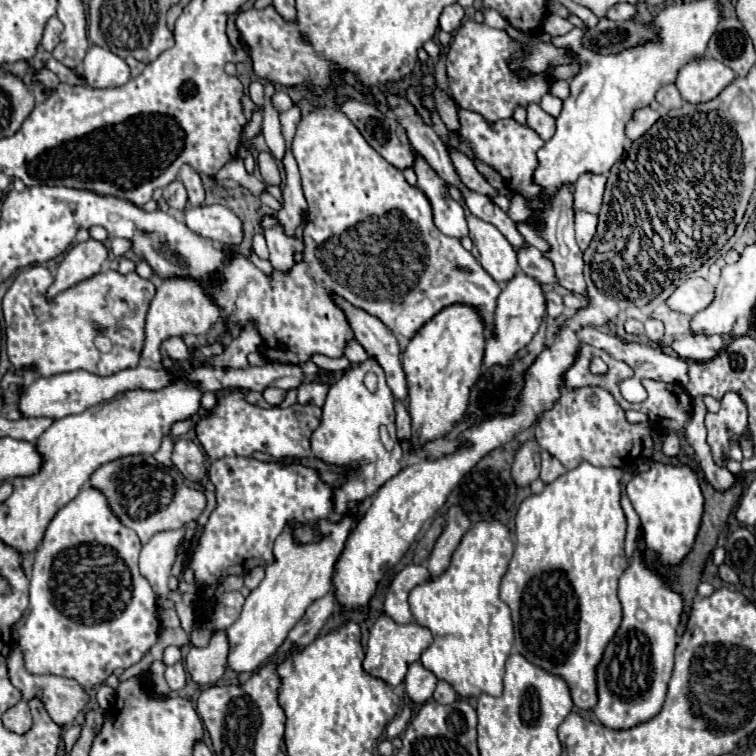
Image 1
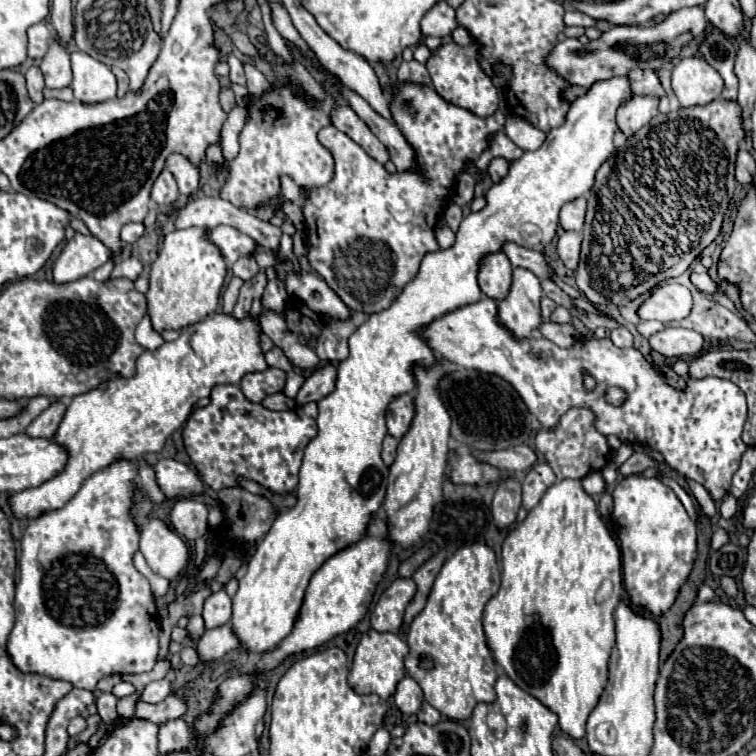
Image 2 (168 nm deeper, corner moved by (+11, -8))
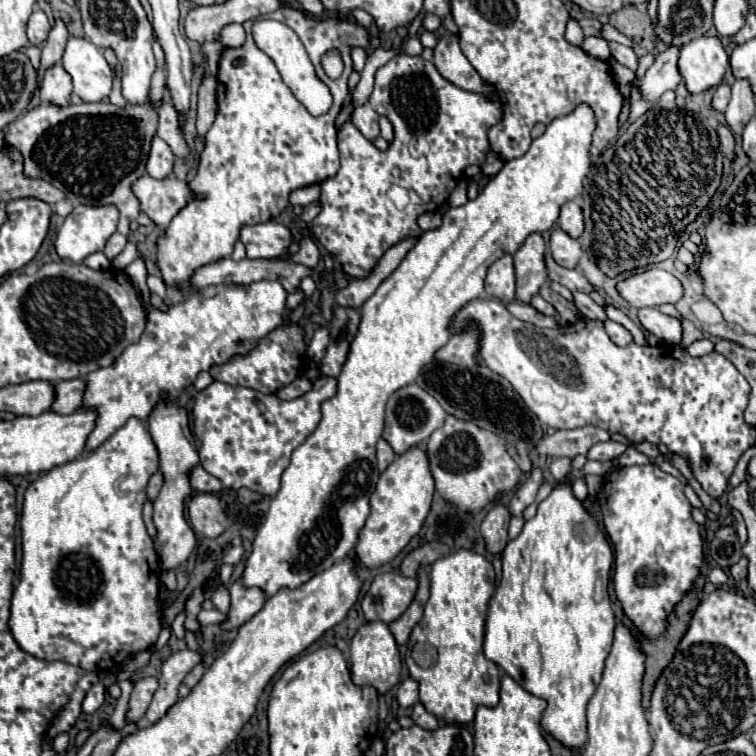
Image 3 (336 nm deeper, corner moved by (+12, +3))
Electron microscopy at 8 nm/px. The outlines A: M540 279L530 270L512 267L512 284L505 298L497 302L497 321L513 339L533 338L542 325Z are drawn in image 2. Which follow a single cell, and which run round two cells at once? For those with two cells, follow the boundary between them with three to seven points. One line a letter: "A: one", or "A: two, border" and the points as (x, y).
A: one

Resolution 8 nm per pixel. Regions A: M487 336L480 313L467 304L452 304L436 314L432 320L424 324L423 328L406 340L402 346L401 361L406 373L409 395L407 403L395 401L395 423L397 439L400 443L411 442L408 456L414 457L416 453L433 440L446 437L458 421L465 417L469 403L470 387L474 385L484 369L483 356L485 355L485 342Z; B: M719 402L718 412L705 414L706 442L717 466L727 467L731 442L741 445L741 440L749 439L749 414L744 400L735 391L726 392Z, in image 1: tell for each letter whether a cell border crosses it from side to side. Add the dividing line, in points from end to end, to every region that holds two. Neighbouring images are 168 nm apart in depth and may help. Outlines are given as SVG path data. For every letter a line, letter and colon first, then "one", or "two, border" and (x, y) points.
A: two, border (406, 404), (410, 419), (409, 440)
B: one

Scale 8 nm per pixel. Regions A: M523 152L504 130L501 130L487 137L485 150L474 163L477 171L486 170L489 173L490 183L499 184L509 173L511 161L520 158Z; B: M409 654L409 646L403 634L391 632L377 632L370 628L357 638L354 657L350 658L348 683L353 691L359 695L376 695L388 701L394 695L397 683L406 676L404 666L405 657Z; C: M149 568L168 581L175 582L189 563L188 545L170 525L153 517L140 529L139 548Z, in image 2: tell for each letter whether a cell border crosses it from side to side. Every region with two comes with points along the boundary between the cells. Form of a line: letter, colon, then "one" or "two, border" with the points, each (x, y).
A: two, border (510, 161), (498, 156), (486, 166), (486, 169)
B: one
C: one

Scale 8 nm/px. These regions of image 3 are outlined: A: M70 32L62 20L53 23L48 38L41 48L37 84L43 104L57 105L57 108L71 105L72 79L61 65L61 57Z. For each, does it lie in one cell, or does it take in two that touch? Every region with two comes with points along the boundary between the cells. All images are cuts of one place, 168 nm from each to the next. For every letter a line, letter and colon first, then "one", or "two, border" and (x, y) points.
A: two, border (60, 62), (57, 62), (44, 72), (42, 80), (38, 85)

